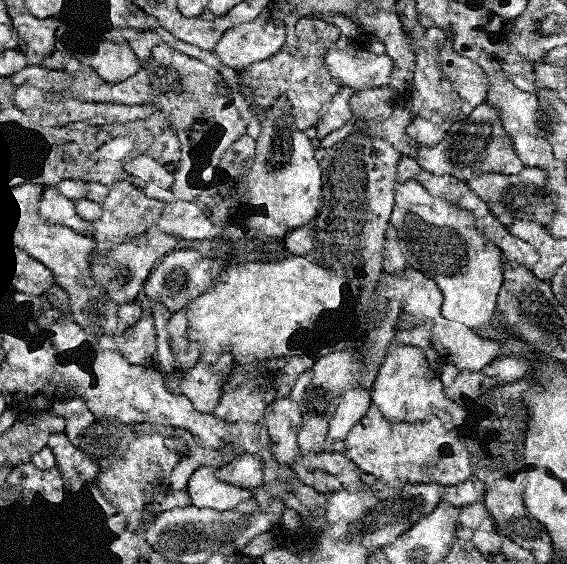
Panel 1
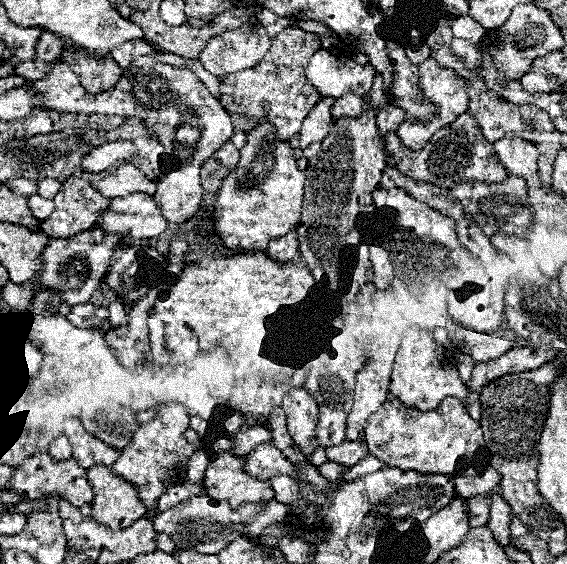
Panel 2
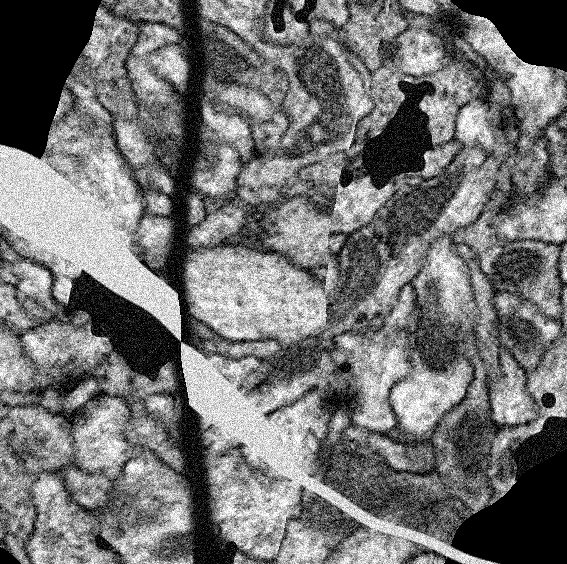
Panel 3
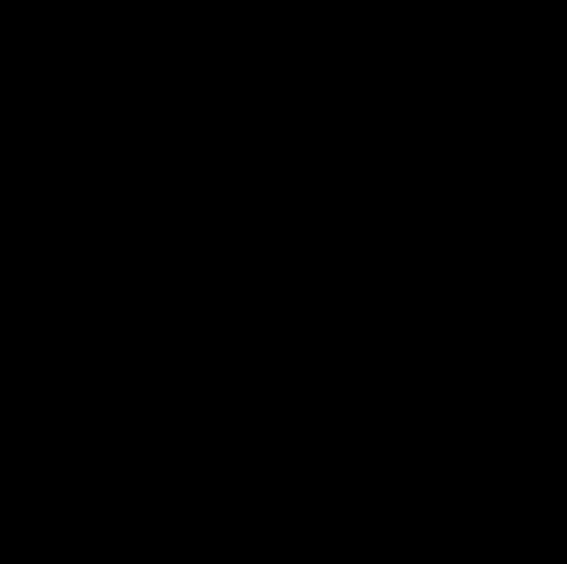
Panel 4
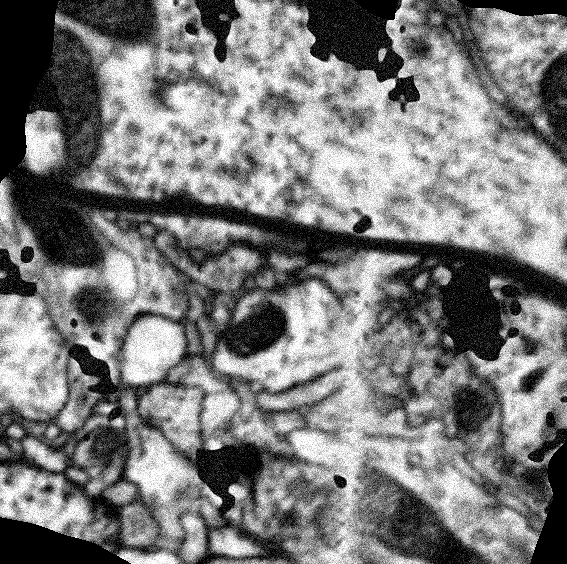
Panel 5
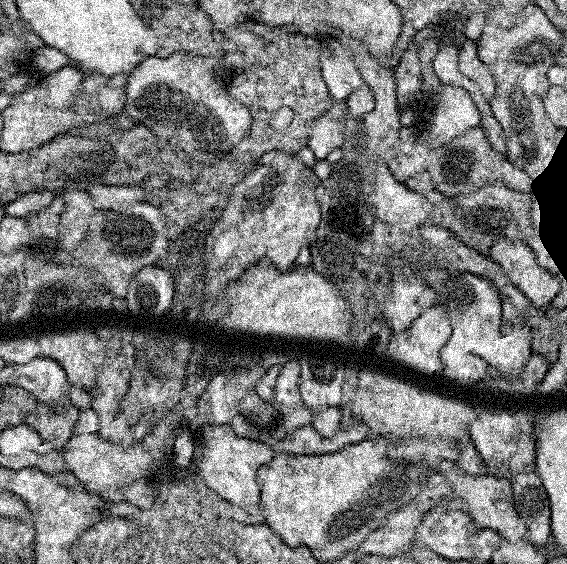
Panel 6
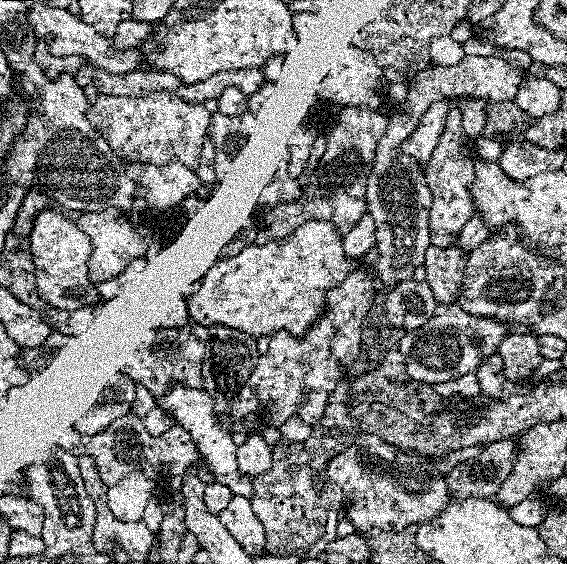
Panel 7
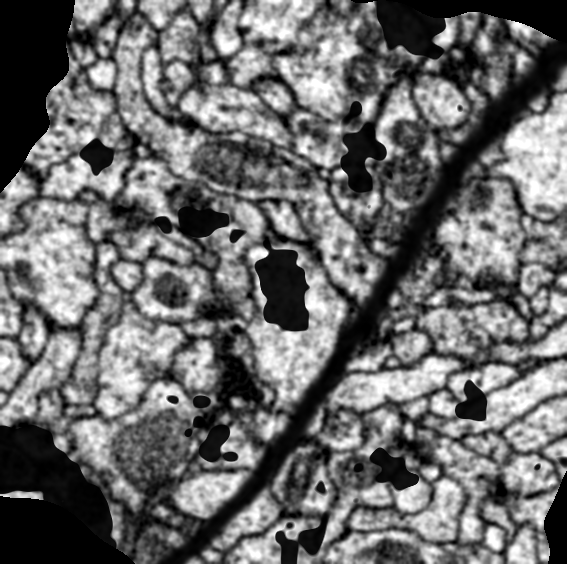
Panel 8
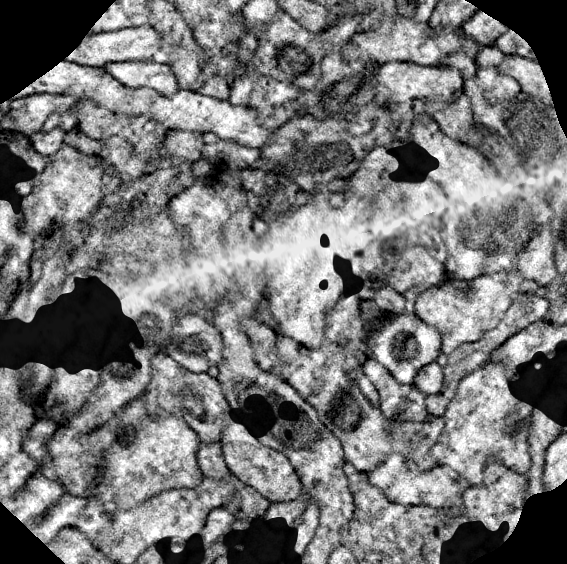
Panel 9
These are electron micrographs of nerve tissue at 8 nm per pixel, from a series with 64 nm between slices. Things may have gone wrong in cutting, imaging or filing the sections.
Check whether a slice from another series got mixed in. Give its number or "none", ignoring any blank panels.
5

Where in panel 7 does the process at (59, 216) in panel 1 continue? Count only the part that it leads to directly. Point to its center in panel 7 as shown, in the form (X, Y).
(552, 347)

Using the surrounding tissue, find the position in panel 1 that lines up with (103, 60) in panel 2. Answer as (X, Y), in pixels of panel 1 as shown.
(119, 50)

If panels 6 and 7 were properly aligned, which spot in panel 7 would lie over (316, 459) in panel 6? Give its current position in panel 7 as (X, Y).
(237, 65)

